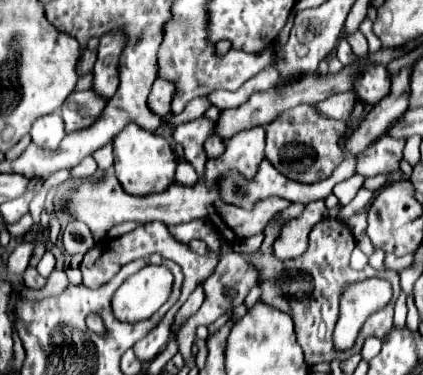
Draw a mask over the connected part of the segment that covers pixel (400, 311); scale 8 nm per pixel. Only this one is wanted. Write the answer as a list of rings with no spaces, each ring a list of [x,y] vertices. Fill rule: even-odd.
[[[399,293],[399,299],[395,301],[395,325],[403,327],[405,325],[405,315],[407,315],[407,307],[405,307],[405,293]]]

